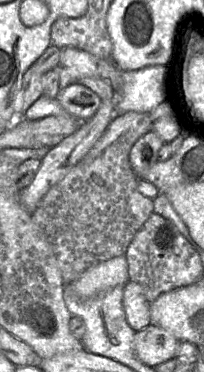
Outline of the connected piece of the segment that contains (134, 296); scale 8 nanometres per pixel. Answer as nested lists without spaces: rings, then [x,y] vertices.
[[[129,280],[124,285],[122,305],[126,321],[135,332],[151,323],[150,304],[138,283]]]

